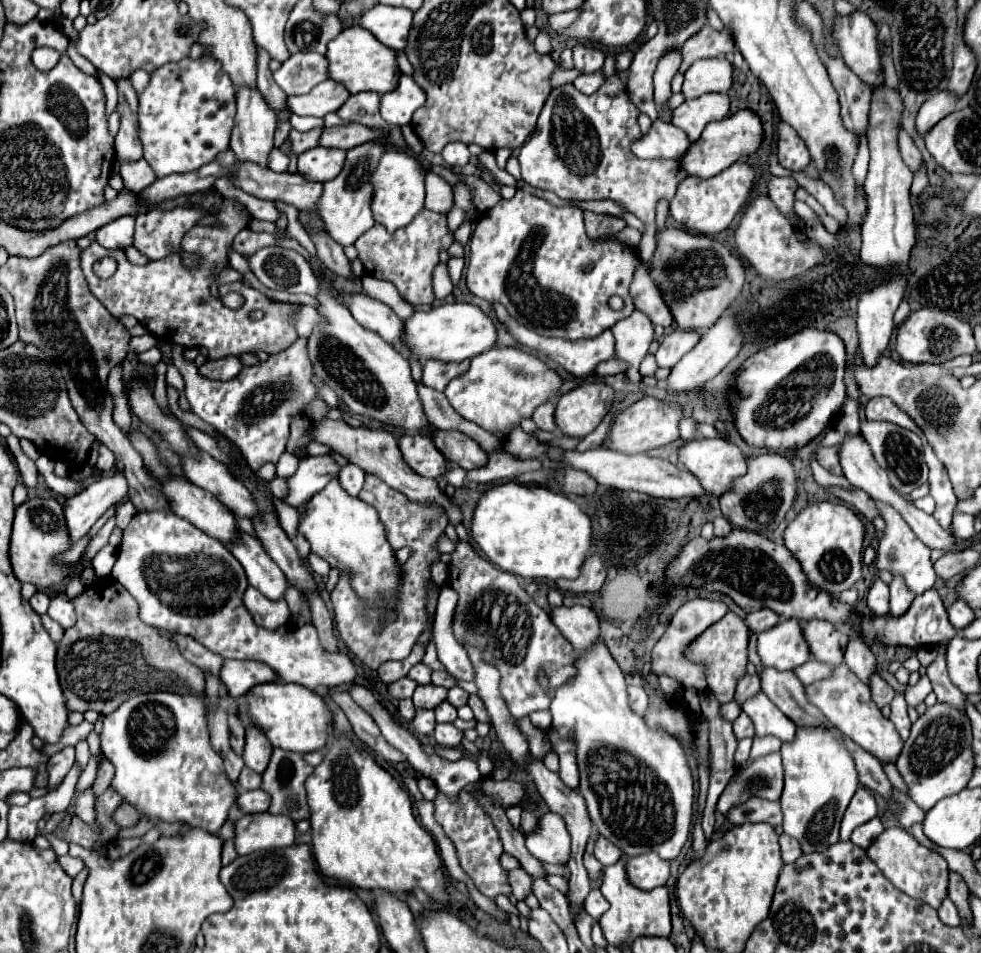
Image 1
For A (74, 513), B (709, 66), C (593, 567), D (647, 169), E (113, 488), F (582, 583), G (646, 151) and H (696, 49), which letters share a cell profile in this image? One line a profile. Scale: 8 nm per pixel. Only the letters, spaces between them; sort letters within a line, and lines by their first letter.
A E
B
C F
D
G
H

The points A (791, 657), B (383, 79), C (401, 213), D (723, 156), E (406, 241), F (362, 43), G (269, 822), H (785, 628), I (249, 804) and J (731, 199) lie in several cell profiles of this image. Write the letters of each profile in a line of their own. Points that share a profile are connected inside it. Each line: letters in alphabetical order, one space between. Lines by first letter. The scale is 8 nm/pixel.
A H
B F
C
D
E
G
I
J

